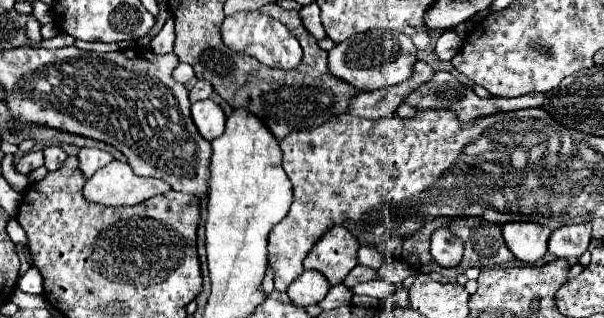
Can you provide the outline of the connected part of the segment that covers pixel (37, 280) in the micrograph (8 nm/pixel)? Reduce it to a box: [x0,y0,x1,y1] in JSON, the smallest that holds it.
[17,267,43,295]

